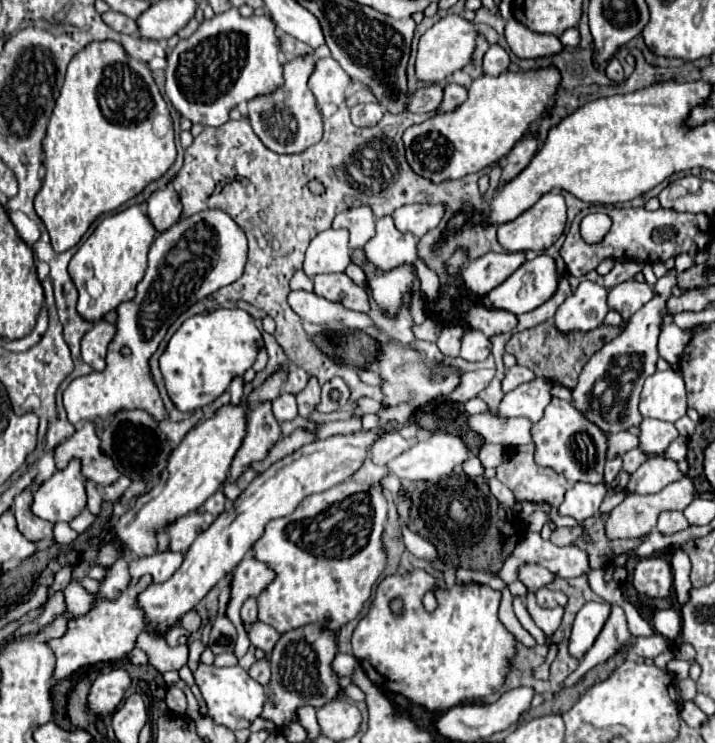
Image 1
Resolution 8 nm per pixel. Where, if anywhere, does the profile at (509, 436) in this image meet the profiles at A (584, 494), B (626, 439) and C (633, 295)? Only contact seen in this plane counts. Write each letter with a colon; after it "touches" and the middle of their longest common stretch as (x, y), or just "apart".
A: apart
B: apart
C: apart

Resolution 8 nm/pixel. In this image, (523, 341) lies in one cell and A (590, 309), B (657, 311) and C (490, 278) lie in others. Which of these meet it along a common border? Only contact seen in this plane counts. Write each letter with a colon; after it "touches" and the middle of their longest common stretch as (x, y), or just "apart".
A: touches (573, 331)
B: touches (592, 356)
C: apart

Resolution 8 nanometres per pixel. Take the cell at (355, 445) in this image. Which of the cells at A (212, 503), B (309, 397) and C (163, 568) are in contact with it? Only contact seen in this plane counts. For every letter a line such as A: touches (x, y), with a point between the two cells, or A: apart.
A: touches (222, 512)
B: apart
C: touches (174, 572)

